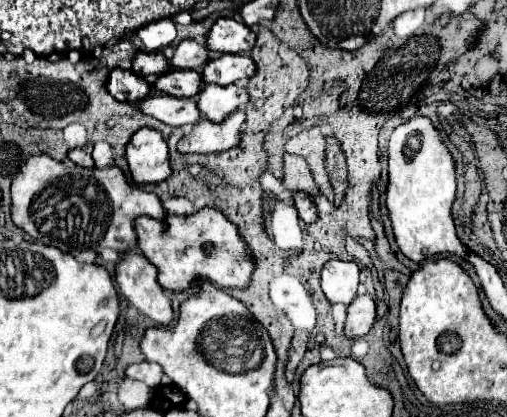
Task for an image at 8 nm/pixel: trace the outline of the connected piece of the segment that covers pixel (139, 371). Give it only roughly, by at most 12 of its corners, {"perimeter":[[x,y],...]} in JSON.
{"perimeter":[[149,361],[131,365],[127,377],[147,383],[161,385],[163,369]]}

